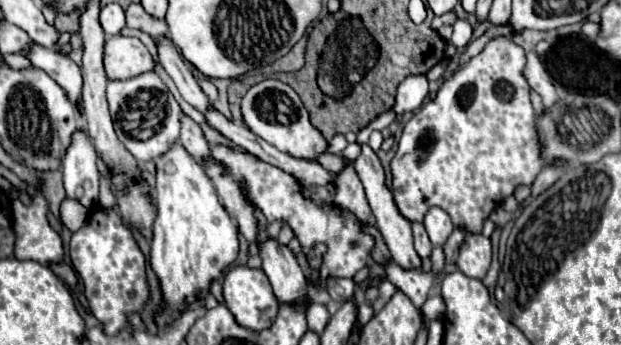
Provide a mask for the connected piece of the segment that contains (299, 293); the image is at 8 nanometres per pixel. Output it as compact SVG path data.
M256 211L256 217L260 221L260 257L262 257L262 269L268 275L274 295L280 303L302 303L302 307L308 309L306 303L306 277L294 257L294 253L288 247L280 247L276 241L270 241L264 227L264 217L260 211Z

